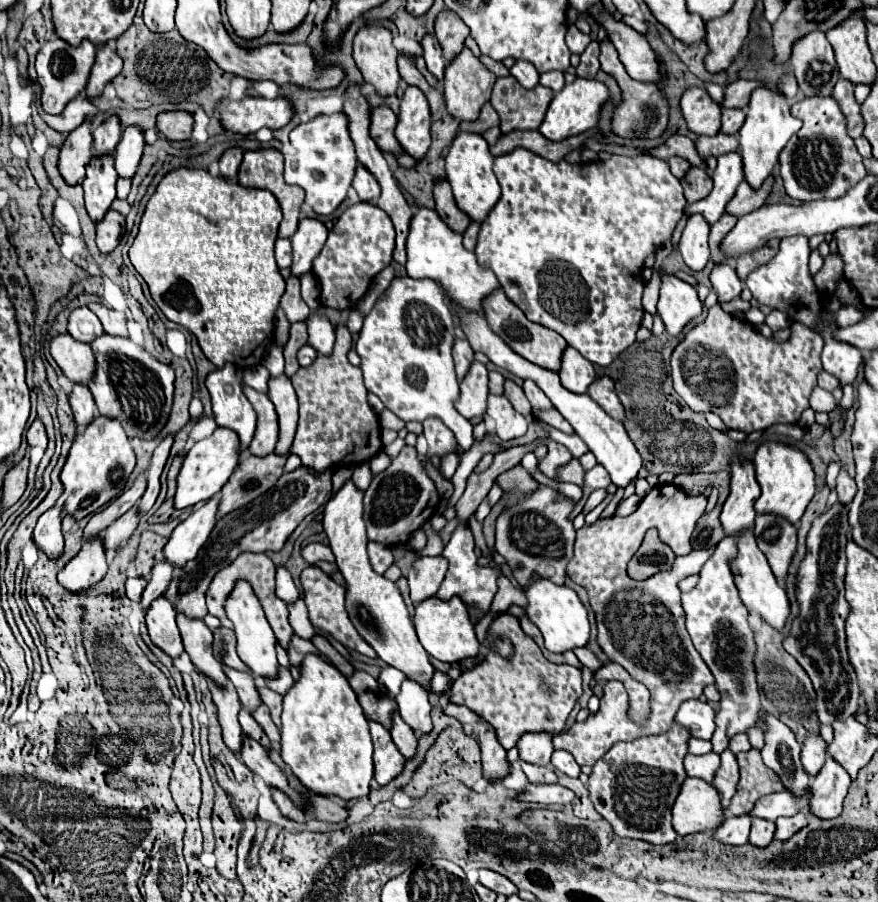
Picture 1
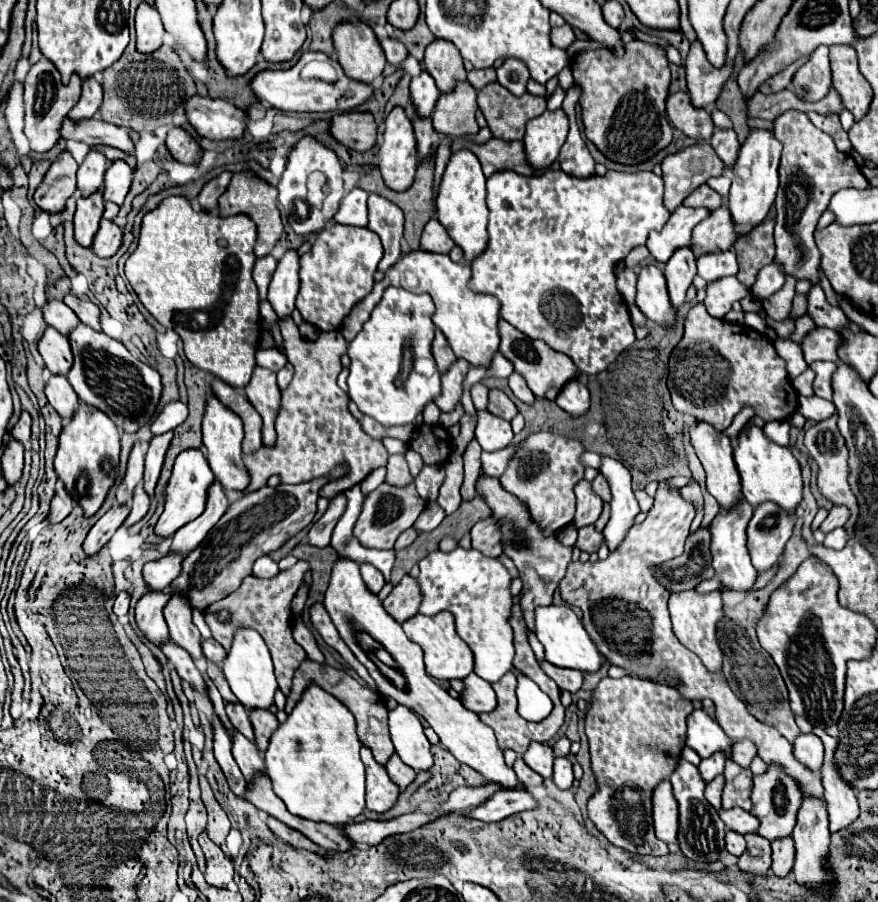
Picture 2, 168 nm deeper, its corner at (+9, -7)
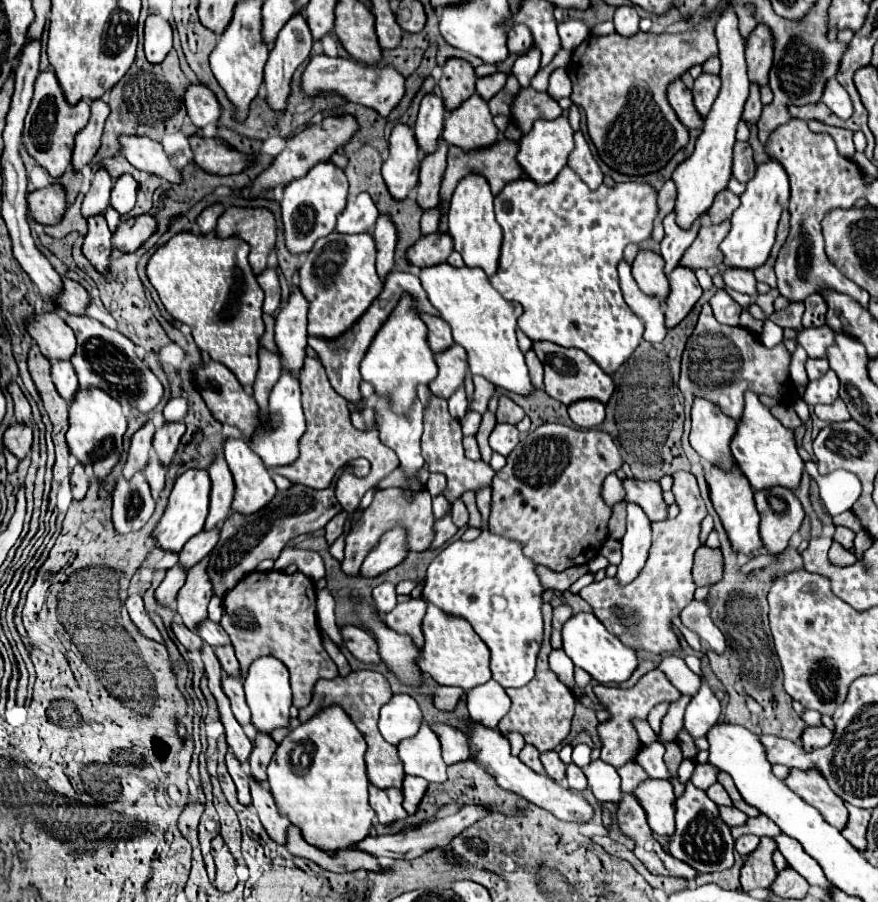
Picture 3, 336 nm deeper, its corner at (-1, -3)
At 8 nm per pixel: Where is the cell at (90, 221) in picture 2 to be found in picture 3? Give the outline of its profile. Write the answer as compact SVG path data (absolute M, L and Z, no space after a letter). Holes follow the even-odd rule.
M94 215L88 219L88 233L84 237L84 247L82 253L90 259L90 263L104 273L108 269L108 255L112 249L110 243L110 229L104 219L104 215Z

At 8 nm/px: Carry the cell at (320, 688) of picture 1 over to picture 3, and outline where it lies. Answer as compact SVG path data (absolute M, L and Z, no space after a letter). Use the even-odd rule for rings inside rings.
M338 705L324 707L278 745L268 765L268 787L280 811L290 817L292 825L300 827L308 843L326 851L336 851L352 847L370 833L376 815L368 803L364 755L364 735ZM298 743L310 747L310 771L306 771L306 775L294 775L294 771L290 771L290 751L294 751Z

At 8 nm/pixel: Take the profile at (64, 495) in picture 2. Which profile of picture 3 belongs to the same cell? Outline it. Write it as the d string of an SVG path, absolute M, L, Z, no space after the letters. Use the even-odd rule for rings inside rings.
M80 463L74 467L72 473L74 473L74 477L72 477L72 497L74 497L74 501L80 501L84 497L84 493L86 493L88 477L86 477L84 467Z

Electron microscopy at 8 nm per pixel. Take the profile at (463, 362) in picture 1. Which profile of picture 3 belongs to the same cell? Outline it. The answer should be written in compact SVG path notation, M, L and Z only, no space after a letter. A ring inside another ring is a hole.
M422 313L420 317L428 325L428 345L434 353L442 353L454 345L454 339L450 335L450 325L442 317L428 315L428 313Z

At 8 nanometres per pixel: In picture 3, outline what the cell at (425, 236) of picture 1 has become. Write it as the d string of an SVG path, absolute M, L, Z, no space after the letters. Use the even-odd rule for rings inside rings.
M448 263L422 267L420 283L428 293L428 301L440 311L440 317L452 327L452 337L468 351L468 365L474 375L486 377L496 387L512 393L528 395L532 383L524 355L516 343L516 321L522 315L522 305L506 301L478 267L450 267Z

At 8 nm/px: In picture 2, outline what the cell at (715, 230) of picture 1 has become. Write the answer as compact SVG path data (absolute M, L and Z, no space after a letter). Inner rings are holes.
M732 249L720 255L702 255L698 259L698 275L706 283L712 283L728 275L736 275L736 273L738 273L738 263L736 263L736 253Z

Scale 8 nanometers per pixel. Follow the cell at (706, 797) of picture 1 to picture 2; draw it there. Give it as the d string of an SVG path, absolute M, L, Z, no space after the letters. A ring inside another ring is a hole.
M662 779L652 793L652 819L654 833L664 843L676 843L676 827L678 827L678 807L672 799L672 785L668 779Z

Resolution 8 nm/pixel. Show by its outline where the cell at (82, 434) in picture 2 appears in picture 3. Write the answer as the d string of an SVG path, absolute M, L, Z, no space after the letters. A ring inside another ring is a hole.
M80 387L70 405L70 429L66 433L66 441L72 455L84 467L92 467L94 477L98 481L104 481L114 469L114 465L120 461L124 433L126 433L126 417L122 413L120 403L116 399L110 399L110 395L98 387L90 389Z

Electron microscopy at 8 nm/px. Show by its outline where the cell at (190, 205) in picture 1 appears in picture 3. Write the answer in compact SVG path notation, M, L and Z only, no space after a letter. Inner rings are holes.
M182 231L154 251L146 265L146 275L166 311L192 329L198 349L206 351L212 361L226 365L240 385L252 393L258 371L260 337L264 333L264 295L248 263L248 255L250 245L238 235L222 239L214 231L208 235Z

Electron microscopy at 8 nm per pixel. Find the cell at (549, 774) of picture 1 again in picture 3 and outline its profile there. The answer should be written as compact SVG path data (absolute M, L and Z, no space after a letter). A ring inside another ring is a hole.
M526 745L522 751L520 751L520 761L522 763L526 763L532 771L536 771L536 773L546 773L544 771L544 767L542 767L542 763L540 763L540 751L536 749L536 747L530 747L530 745Z

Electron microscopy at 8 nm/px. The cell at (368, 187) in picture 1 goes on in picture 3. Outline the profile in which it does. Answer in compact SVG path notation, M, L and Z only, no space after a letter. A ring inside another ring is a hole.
M360 193L360 195L348 199L344 213L338 217L336 231L340 231L340 233L364 233L364 231L374 227L378 215L380 213L378 213L374 199L366 193Z

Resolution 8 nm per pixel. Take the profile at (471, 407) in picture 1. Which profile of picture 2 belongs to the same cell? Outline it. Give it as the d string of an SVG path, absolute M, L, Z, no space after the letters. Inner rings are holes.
M456 359L452 363L452 367L442 373L442 391L440 395L434 399L434 403L440 407L440 411L452 411L462 395L462 381L468 373L468 363L464 363L464 359Z

